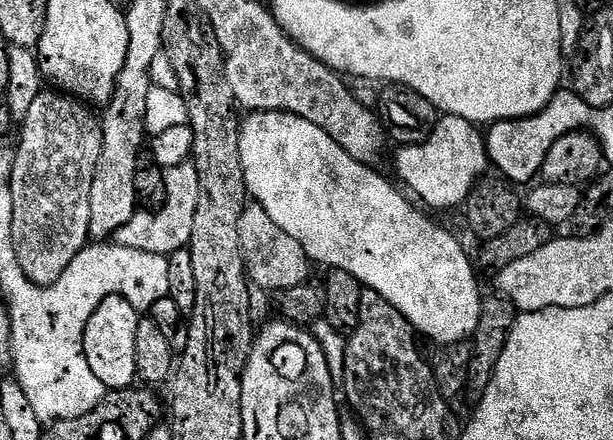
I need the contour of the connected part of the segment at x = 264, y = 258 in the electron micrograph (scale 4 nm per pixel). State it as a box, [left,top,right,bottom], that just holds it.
[239,204,313,292]

